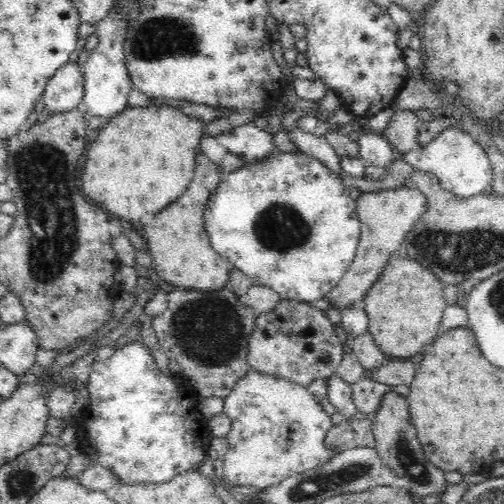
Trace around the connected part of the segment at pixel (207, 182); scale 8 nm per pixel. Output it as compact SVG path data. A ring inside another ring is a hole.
M198 151L195 173L188 188L174 202L157 212L154 222L144 226L141 236L152 257L156 281L167 288L176 285L182 286L182 289L214 292L229 286L230 262L212 247L204 221L206 202L218 188L221 178L220 167Z

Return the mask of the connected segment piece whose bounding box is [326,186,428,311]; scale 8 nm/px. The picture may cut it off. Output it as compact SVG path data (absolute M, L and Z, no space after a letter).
M406 186L394 190L362 193L355 201L361 230L357 253L340 282L326 296L331 302L330 306L341 311L348 306L365 308L363 302L366 292L378 280L388 259L402 251L405 234L428 210L424 194Z

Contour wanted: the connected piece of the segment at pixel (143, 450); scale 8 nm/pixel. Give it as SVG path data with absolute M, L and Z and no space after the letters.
M142 341L127 343L119 349L115 349L114 353L109 358L95 362L92 366L92 371L89 373L87 388L90 397L89 405L91 418L84 422L84 428L80 428L80 432L78 432L78 439L76 441L78 442L81 456L91 460L91 464L100 464L109 468L116 475L117 480L119 480L121 484L162 484L184 472L196 471L196 466L198 466L202 460L209 458L207 452L212 437L206 430L208 418L204 418L196 406L196 400L200 396L184 377L178 376L176 379L172 379L172 377L165 376L160 372L153 360L153 356L149 354L148 347L146 347Z

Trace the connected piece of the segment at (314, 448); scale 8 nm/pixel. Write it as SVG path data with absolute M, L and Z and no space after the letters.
M249 371L244 378L236 381L232 392L223 399L223 412L231 419L231 431L227 434L229 448L223 456L221 477L221 482L226 489L231 484L255 486L263 490L300 472L320 468L324 462L328 462L336 455L336 451L324 445L324 438L334 424L308 387L279 376Z

